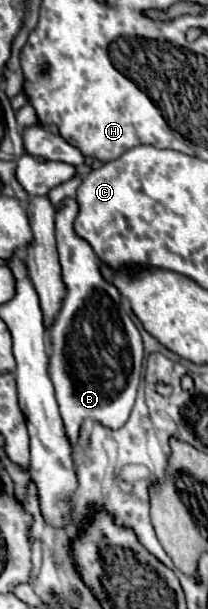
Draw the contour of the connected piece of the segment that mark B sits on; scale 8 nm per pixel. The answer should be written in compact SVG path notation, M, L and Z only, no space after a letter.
M65 199L57 205L55 235L61 277L67 293L53 325L47 329L49 377L55 385L65 435L73 447L77 447L81 425L91 421L107 429L119 429L125 425L135 403L143 363L143 341L129 311L121 305L119 291L103 279L97 255L73 229L77 211L75 199Z

